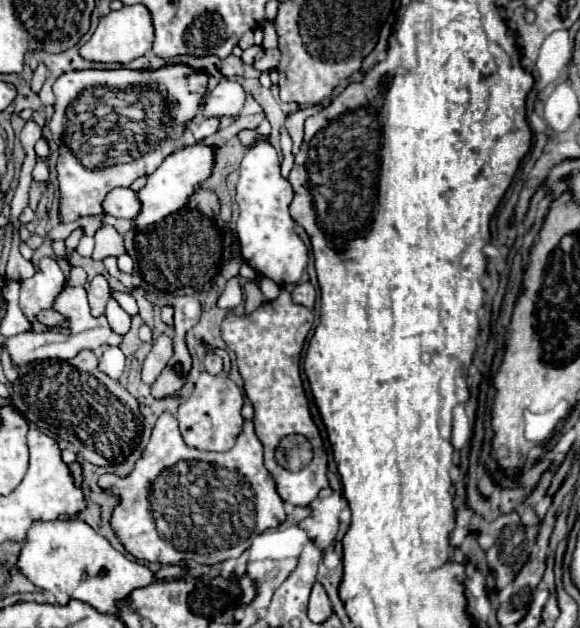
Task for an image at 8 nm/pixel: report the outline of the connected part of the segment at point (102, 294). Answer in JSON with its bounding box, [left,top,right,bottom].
[86,278,110,308]

